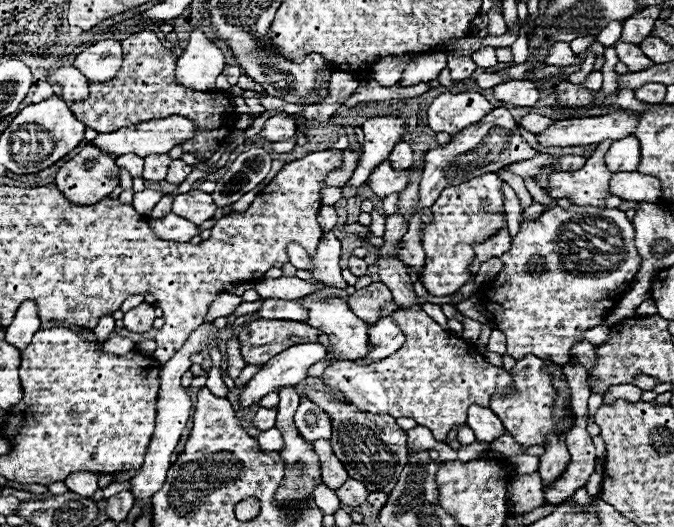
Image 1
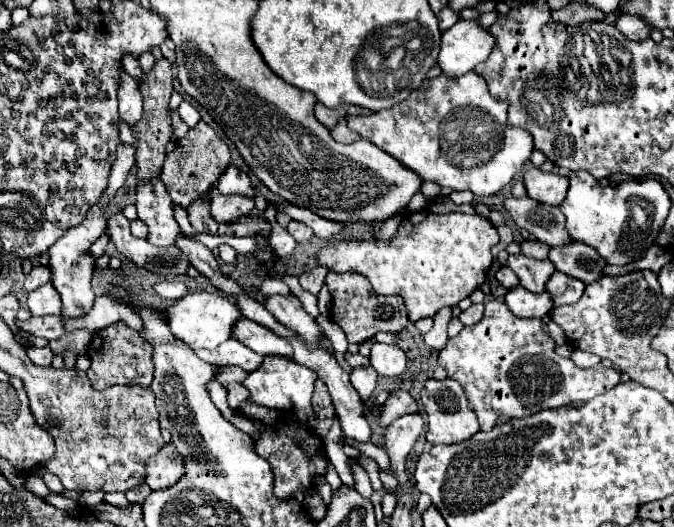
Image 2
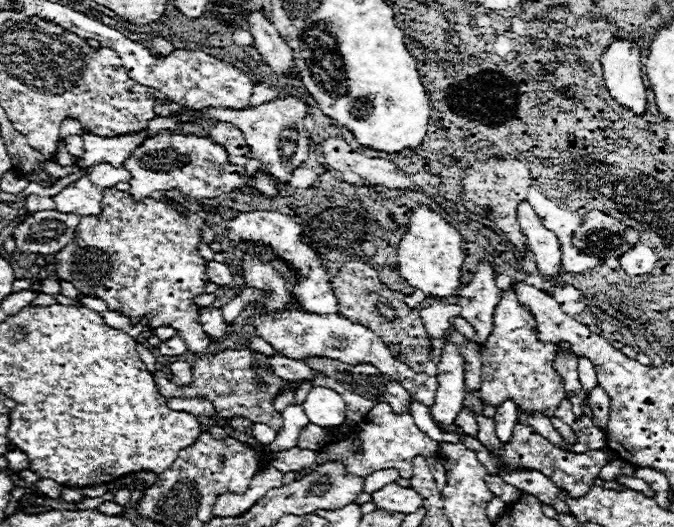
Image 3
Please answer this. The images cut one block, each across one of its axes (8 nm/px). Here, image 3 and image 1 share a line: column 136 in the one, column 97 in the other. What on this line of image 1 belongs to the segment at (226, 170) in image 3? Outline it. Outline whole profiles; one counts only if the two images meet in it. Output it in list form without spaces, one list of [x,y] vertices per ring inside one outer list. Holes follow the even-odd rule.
[[[86,144],[82,152],[78,152],[70,162],[66,162],[58,174],[56,174],[56,188],[62,188],[64,196],[68,200],[74,200],[74,204],[94,204],[102,200],[102,196],[108,196],[118,184],[118,174],[120,168],[116,166],[116,156],[108,154],[92,144]]]

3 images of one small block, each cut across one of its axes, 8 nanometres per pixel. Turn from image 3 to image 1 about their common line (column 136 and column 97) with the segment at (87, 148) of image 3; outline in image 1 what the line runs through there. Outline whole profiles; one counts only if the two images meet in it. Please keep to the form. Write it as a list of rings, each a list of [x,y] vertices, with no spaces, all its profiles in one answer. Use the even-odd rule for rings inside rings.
[[[168,116],[168,118],[162,118],[162,120],[148,120],[148,122],[142,122],[142,124],[134,124],[130,128],[120,128],[116,132],[110,132],[110,134],[98,134],[92,144],[96,148],[102,148],[104,152],[114,152],[118,156],[122,154],[138,154],[142,158],[150,156],[150,154],[168,154],[174,146],[180,146],[188,140],[192,140],[196,136],[196,124],[184,116]]]

